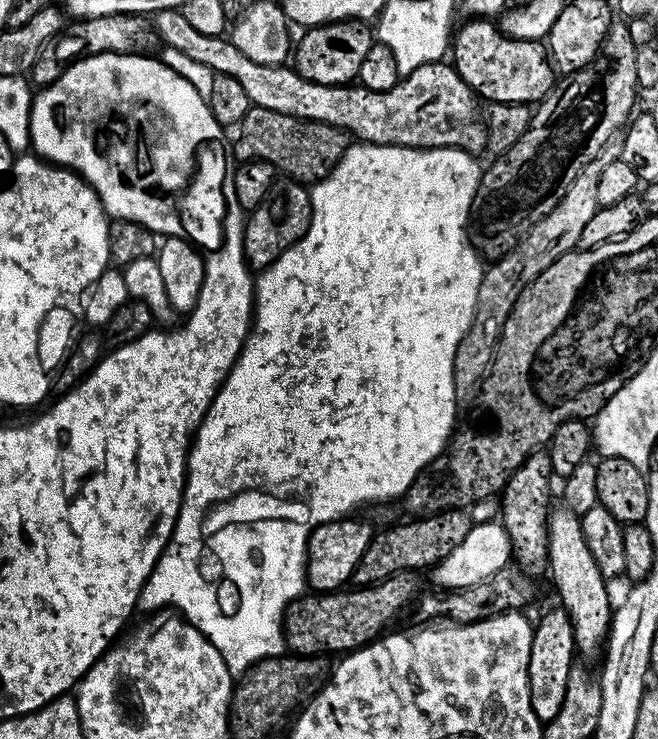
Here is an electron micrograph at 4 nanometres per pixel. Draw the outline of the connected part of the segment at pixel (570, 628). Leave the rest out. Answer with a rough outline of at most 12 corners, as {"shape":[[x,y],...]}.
{"shape":[[556,606],[534,624],[528,684],[534,714],[566,698],[578,633]]}

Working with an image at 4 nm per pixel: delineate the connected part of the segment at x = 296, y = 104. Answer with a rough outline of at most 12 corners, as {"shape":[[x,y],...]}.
{"shape":[[175,8],[155,13],[167,47],[237,79],[255,107],[374,136],[374,95],[254,62]]}

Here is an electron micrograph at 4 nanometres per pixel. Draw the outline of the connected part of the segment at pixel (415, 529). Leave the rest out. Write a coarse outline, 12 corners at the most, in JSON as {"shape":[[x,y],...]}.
{"shape":[[464,510],[379,533],[362,572],[379,582],[435,565],[466,538]]}

